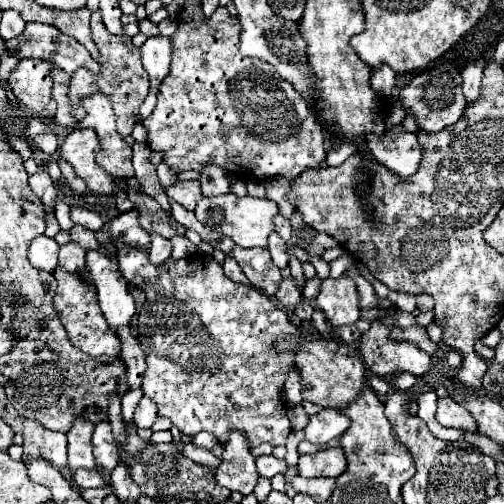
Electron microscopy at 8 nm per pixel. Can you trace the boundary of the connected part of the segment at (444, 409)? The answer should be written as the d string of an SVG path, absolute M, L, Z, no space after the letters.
M440 398L438 400L438 410L436 410L436 420L442 426L450 426L450 428L464 428L464 430L478 430L478 422L474 420L474 416L458 406L452 398Z

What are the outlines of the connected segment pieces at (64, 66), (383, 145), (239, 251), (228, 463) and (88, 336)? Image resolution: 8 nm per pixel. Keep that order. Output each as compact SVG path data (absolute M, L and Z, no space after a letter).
M36 22L26 24L20 36L6 42L6 50L18 60L38 58L52 62L54 66L58 66L68 74L72 74L80 66L98 70L90 52L80 42L68 38L66 34L48 24L36 24Z
M400 126L384 136L368 136L366 148L382 166L402 178L408 178L416 172L424 154L416 134L404 132Z
M234 246L230 256L240 264L242 272L246 274L246 278L250 280L252 286L262 290L270 298L276 294L276 290L282 282L282 276L280 276L280 268L274 266L266 248Z
M232 434L232 440L228 442L228 446L224 448L222 454L222 464L216 470L216 484L228 490L238 490L240 494L252 494L254 486L258 480L258 472L256 472L256 464L254 464L254 456L248 450L248 444L244 442L242 434Z
M56 268L54 270L54 276L56 276L56 282L58 282L58 290L56 290L56 298L54 298L54 306L60 314L60 320L68 332L68 338L70 342L84 350L84 354L88 356L102 356L102 354L108 354L108 356L118 356L120 354L120 338L108 328L106 320L104 320L104 314L98 306L98 298L96 298L96 290L88 290L88 286L84 286L80 282L80 278L76 278L76 274L70 274L62 268Z

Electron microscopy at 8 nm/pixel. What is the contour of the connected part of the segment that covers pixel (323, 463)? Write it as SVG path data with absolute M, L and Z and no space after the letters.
M330 448L316 454L302 454L298 460L298 472L304 478L316 476L340 476L346 470L346 456L342 448Z

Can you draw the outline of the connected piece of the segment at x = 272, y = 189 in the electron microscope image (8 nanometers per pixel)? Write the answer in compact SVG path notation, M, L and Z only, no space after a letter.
M272 178L272 180L266 180L266 198L274 200L280 208L280 212L284 216L290 218L290 214L296 210L294 204L288 202L288 192L292 190L292 180L288 178Z

